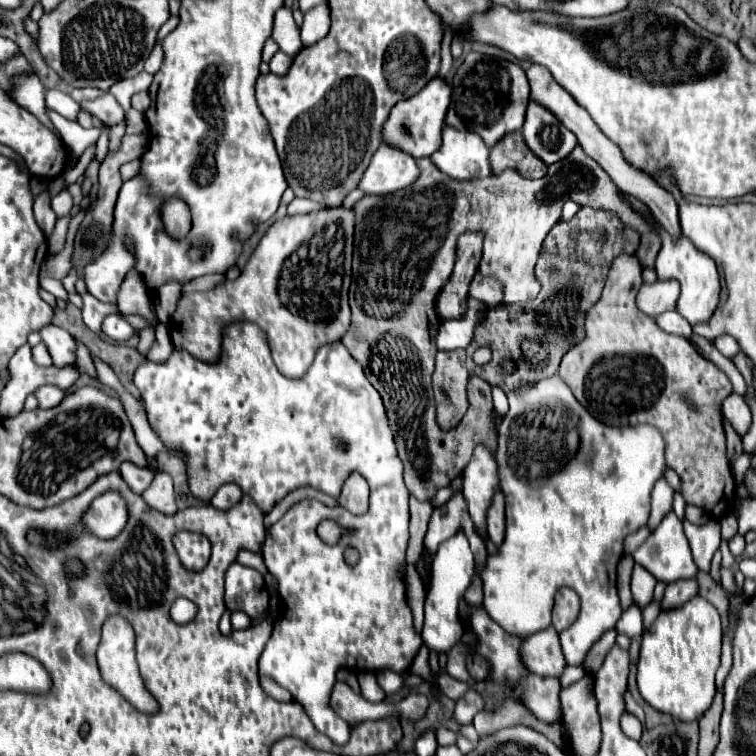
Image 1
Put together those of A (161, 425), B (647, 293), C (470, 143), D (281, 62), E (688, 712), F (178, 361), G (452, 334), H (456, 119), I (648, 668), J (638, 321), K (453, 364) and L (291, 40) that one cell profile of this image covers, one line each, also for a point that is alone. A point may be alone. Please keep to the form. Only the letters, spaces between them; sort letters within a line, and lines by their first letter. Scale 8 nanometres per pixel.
A F
B
C
D
E I
G
H
J
K
L

